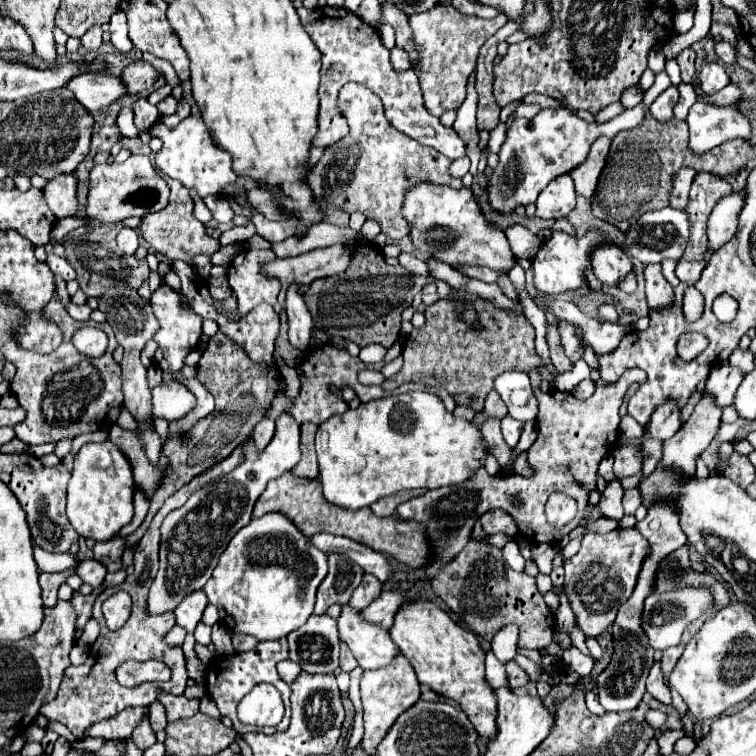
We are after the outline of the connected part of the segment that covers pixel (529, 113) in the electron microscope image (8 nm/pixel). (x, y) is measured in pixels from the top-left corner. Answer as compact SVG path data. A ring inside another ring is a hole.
M521 102L521 104L515 108L515 112L511 114L511 118L513 118L513 120L515 120L515 118L533 118L539 110L541 110L541 106L531 106L531 104Z

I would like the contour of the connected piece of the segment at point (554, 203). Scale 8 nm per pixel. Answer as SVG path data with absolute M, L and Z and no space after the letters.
M563 174L551 180L549 186L537 198L537 216L545 220L557 220L567 216L575 208L575 184L571 174Z

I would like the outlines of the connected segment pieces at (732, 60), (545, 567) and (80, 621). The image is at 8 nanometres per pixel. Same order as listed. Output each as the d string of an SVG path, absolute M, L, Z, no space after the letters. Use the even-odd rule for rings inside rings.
M723 40L717 42L715 44L715 52L717 52L717 56L721 58L723 64L729 64L729 66L737 64L737 52L735 52L735 48L729 42L723 42Z
M533 544L531 546L531 554L533 554L533 560L537 564L537 568L543 572L543 574L549 574L553 570L553 558L555 554L559 552L559 544Z
M73 592L73 596L71 596L69 602L71 602L73 610L77 612L77 630L81 630L81 628L87 624L87 620L91 618L93 600L95 600L93 594L91 594L91 596L83 596L83 594L79 594L79 592Z

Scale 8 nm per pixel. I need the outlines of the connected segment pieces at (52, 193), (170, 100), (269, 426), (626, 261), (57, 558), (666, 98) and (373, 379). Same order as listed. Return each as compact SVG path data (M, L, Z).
M63 174L49 180L47 186L43 188L43 198L57 218L73 216L77 212L77 200L75 200L77 184L75 182L77 180L73 174Z
M167 96L167 98L163 98L163 100L157 104L157 110L159 110L159 118L171 116L171 114L177 110L177 100L175 100L173 96Z
M263 420L255 426L255 432L253 432L253 442L255 442L255 448L265 448L271 440L273 440L273 432L275 432L275 422L273 420Z
M599 246L593 252L593 274L609 288L619 288L619 282L633 270L631 258L617 246Z
M33 544L33 558L35 558L41 572L61 572L61 570L75 566L75 562L77 562L71 554L43 552L43 548L39 548L37 544Z
M669 86L649 108L651 116L659 122L667 122L667 120L675 120L675 114L673 114L673 108L679 100L679 92L677 92L677 86Z
M363 370L358 374L358 380L366 386L381 385L385 381L384 375L379 371Z

